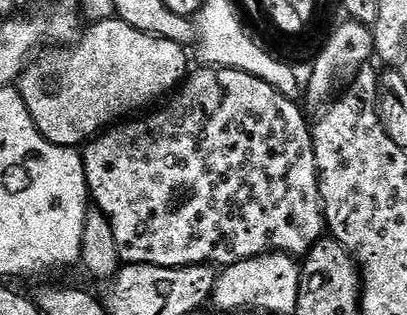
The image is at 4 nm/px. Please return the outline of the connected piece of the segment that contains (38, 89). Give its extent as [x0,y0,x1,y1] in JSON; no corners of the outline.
[18,16,190,148]

